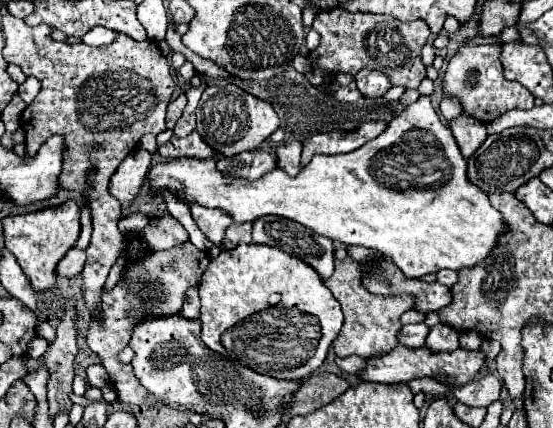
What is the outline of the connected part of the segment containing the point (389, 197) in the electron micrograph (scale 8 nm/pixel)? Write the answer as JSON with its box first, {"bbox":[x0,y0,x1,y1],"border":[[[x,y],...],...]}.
{"bbox":[147,97,507,279],"border":[[[419,97],[397,119],[393,119],[377,139],[365,143],[365,147],[345,155],[315,155],[297,177],[289,177],[283,169],[275,169],[255,181],[227,179],[227,175],[215,167],[213,159],[185,157],[151,165],[147,179],[151,199],[159,197],[167,189],[187,205],[197,203],[201,207],[225,211],[237,225],[247,221],[253,223],[265,215],[293,219],[331,241],[375,249],[383,257],[391,259],[403,275],[411,279],[421,279],[423,275],[437,273],[441,269],[459,271],[463,267],[477,265],[489,255],[493,243],[497,243],[507,229],[501,223],[499,211],[491,207],[489,197],[469,183],[467,161],[463,159],[451,131],[439,121],[429,97]]]}

